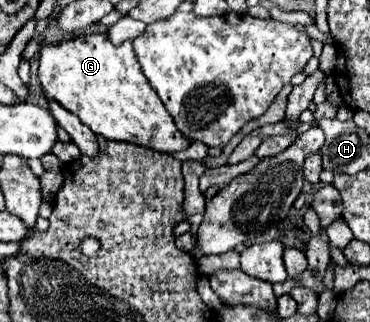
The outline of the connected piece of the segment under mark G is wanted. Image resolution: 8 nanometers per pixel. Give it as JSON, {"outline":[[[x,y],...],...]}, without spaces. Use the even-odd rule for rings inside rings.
{"outline":[[[84,34],[68,42],[62,42],[60,46],[46,46],[40,52],[38,78],[46,90],[46,98],[56,100],[60,106],[76,114],[80,122],[84,122],[92,132],[102,134],[108,140],[132,142],[132,144],[146,146],[156,152],[168,152],[168,154],[186,150],[192,144],[188,142],[188,138],[184,138],[184,134],[180,134],[180,130],[176,130],[172,116],[168,114],[168,110],[164,110],[164,104],[160,102],[152,86],[148,86],[148,80],[144,78],[144,72],[140,70],[140,64],[136,62],[136,52],[132,42],[112,46],[106,34]]]}

